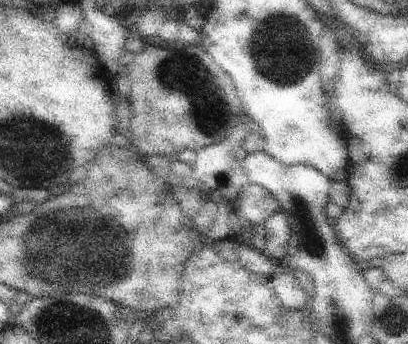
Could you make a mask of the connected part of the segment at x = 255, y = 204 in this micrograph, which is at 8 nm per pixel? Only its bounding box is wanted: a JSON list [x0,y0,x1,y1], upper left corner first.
[235,184,281,226]

